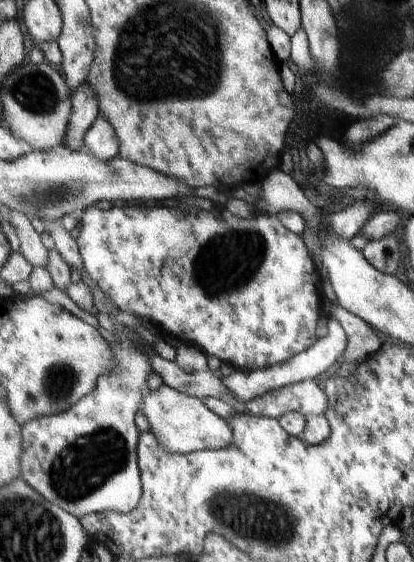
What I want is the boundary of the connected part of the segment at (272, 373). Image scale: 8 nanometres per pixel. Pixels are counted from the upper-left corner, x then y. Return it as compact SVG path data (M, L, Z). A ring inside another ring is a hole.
M328 318L328 320L329 332L327 332L327 336L318 339L311 348L307 348L304 352L289 358L287 362L271 368L249 371L236 369L236 372L233 375L221 378L223 386L225 386L229 392L233 392L233 398L235 398L235 400L247 403L255 398L259 398L259 396L264 396L271 390L304 382L308 379L324 377L325 372L329 370L329 367L333 366L335 362L340 361L345 352L345 348L347 348L348 345L347 336L339 325L339 322L333 320L333 318Z

